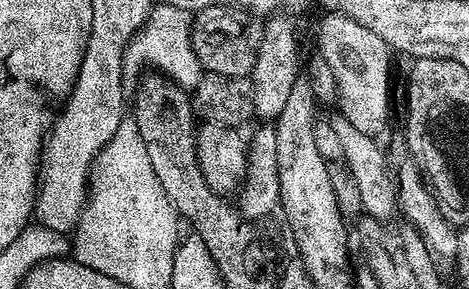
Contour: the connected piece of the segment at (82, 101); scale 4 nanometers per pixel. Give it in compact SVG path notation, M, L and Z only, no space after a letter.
M91 26L85 42L85 53L81 69L71 93L73 112L65 108L56 113L52 129L43 149L43 172L39 180L39 191L35 201L35 216L42 225L53 231L69 234L74 231L82 205L76 193L80 184L73 180L77 176L77 164L94 163L93 152L100 153L121 125L121 78L122 60L125 56L123 40L105 32L105 26Z

